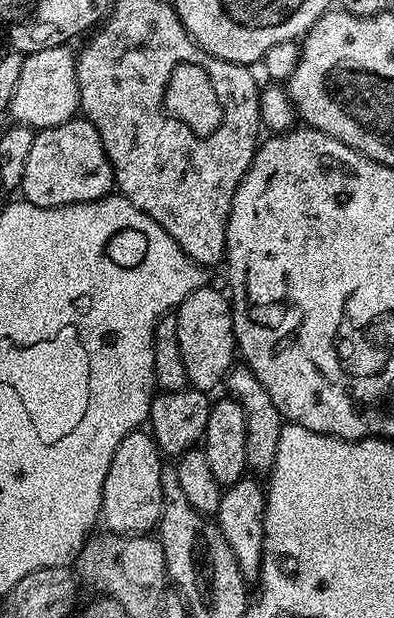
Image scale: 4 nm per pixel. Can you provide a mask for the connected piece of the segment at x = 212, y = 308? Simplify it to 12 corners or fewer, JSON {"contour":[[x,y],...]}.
{"contour":[[211,284],[174,311],[191,386],[212,392],[237,362],[226,293]]}

